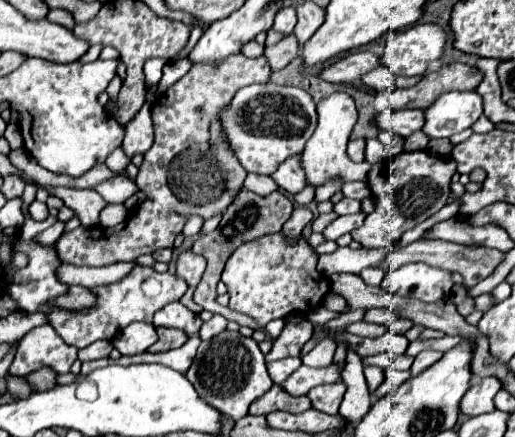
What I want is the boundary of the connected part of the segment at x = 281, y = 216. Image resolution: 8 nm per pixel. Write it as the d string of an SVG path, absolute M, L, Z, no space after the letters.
M240 190L240 194L234 198L234 202L232 202L232 204L228 206L228 210L224 212L218 228L216 228L214 232L210 232L210 234L202 234L202 236L194 242L194 246L192 246L194 254L204 256L206 262L208 262L206 272L204 272L204 276L202 276L202 282L198 284L198 288L196 288L196 292L194 292L194 302L200 304L204 310L210 310L210 312L214 312L214 314L222 314L224 318L234 320L238 326L248 326L248 328L252 328L252 330L262 330L262 326L258 326L256 322L252 322L252 318L248 318L248 316L244 316L244 314L240 314L240 312L234 312L234 310L230 310L230 308L222 308L222 306L216 302L216 296L218 296L218 294L216 294L216 284L220 282L220 274L222 274L222 270L224 270L226 260L232 256L232 252L234 252L238 246L242 246L244 242L252 242L252 240L256 240L256 238L262 238L262 236L266 236L266 234L276 234L276 232L280 232L282 226L284 226L284 222L290 218L290 214L292 214L292 202L290 202L282 192L278 192L278 190L272 192L270 196L258 196L258 194L254 194L254 192Z

